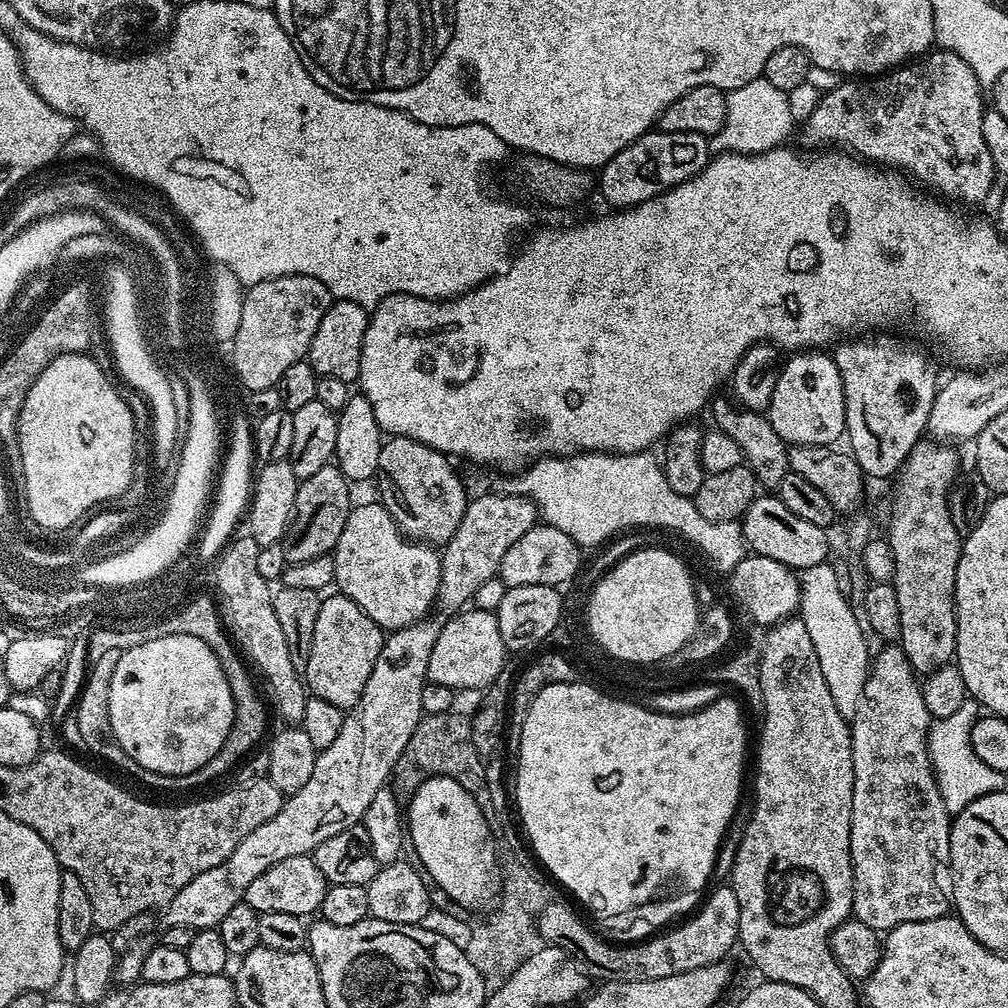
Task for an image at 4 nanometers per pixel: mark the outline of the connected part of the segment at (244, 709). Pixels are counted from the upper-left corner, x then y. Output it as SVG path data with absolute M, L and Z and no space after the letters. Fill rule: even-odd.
M215 599L200 600L200 604L192 604L192 608L188 608L188 612L184 612L184 616L180 616L180 628L184 628L182 634L200 632L198 638L202 638L202 642L206 642L210 646L210 650L214 650L214 654L226 674L226 682L230 686L230 694L234 698L234 722L230 726L230 734L226 734L226 742L222 742L222 750L218 750L218 754L214 754L214 758L210 758L210 762L206 762L206 766L202 766L185 776L163 776L146 769L140 772L149 783L164 785L164 787L171 787L177 784L194 784L199 780L207 780L208 777L215 776L221 769L227 768L228 765L232 764L236 756L240 755L240 752L244 752L248 745L256 740L256 736L260 734L260 731L268 732L270 728L268 723L268 712L270 716L269 705L268 708L264 705L264 700L260 697L259 690L252 685L252 676L248 673L249 665L242 659L237 645L232 637L228 635L217 601Z

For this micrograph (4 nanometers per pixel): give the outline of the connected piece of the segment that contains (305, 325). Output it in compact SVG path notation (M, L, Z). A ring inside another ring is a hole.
M275 276L266 282L251 285L244 292L236 337L230 341L232 370L237 381L249 393L277 387L283 372L289 366L294 366L294 362L307 357L310 342L318 330L318 322L322 322L322 314L326 314L332 303L334 298L329 294L328 288L318 278L309 276Z

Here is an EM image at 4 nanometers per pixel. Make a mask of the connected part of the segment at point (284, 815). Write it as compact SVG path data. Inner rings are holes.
M425 618L416 624L387 633L378 654L378 662L374 662L374 670L370 678L366 678L366 690L362 690L362 698L355 706L347 709L342 730L338 730L338 738L334 738L330 746L319 749L314 774L310 774L306 786L287 797L282 810L278 810L278 814L274 814L270 822L262 822L262 826L250 830L250 834L246 834L246 838L242 838L242 842L234 846L234 854L230 854L226 862L214 866L214 870L206 870L206 874L198 874L198 878L190 878L190 882L182 886L182 890L178 890L178 894L174 894L174 898L163 909L164 928L190 926L197 930L219 929L222 918L226 918L226 913L243 901L246 886L250 886L250 882L254 882L254 878L258 878L262 870L274 866L274 862L282 862L282 858L315 853L317 846L326 842L326 838L334 838L334 834L342 834L342 830L363 821L370 802L374 802L374 794L378 794L378 790L389 783L402 750L406 750L406 742L410 742L422 719L422 690L428 680L430 650L434 650L434 642L438 642L441 625L439 619L432 619Z

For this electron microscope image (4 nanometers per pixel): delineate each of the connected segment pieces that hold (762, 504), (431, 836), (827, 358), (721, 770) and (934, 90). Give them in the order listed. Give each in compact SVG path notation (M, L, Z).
M772 494L757 495L742 517L744 543L755 555L774 558L786 567L799 570L825 563L828 557L828 535L825 529L796 517Z
M429 776L422 781L406 804L406 836L421 859L427 879L472 914L480 911L482 906L489 906L494 902L499 880L498 866L492 861L492 846L489 845L488 838L493 829L487 819L489 817L480 804L474 802L472 795L462 790L458 782L445 776Z
M804 350L783 361L778 386L766 413L768 421L778 430L785 444L791 446L832 446L845 435L844 383L831 355L820 350Z
M557 686L555 688L544 688L530 702L530 710L526 714L526 718L518 726L520 732L520 761L516 764L516 804L520 807L520 820L524 823L524 828L528 831L528 840L531 851L534 853L535 859L542 865L543 871L565 893L572 892L571 899L573 901L581 900L586 907L592 912L597 912L600 916L610 916L606 918L618 917L619 908L629 908L631 904L636 904L636 900L644 900L644 896L648 896L648 892L652 892L652 888L656 888L656 884L660 884L660 880L668 880L668 876L680 876L680 880L684 880L684 884L692 884L692 888L709 887L714 876L716 867L717 853L721 849L722 841L725 839L726 833L729 831L730 825L733 823L732 815L736 812L736 803L740 800L740 779L744 776L744 747L748 744L748 732L744 729L744 712L740 709L741 701L729 694L723 694L716 701L710 702L709 705L696 712L682 713L680 715L672 715L670 713L664 716L647 716L640 708L628 708L626 706L614 706L612 700L604 700L596 697L596 692L591 692L588 686Z
M932 50L923 58L905 63L887 74L845 79L836 89L821 95L814 112L803 121L802 128L808 140L833 140L836 143L833 145L843 146L865 162L875 162L888 170L903 170L917 181L920 179L922 183L937 188L941 197L949 196L944 197L949 201L980 204L991 194L992 183L998 179L990 150L986 150L986 141L982 138L986 96L980 92L983 92L982 86L974 70L970 70L956 52Z

